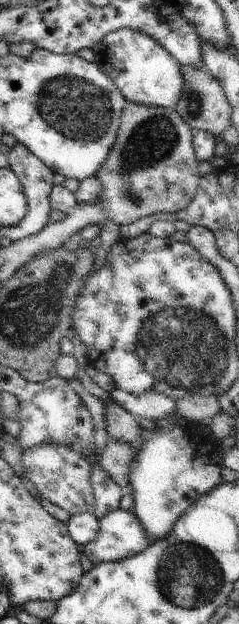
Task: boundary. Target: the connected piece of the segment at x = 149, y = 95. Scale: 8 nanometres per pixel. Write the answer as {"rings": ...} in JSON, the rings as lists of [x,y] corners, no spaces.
{"rings":[[[134,28],[109,33],[93,48],[95,63],[110,76],[128,102],[161,108],[175,108],[183,92],[183,73],[171,53],[150,36]]]}

